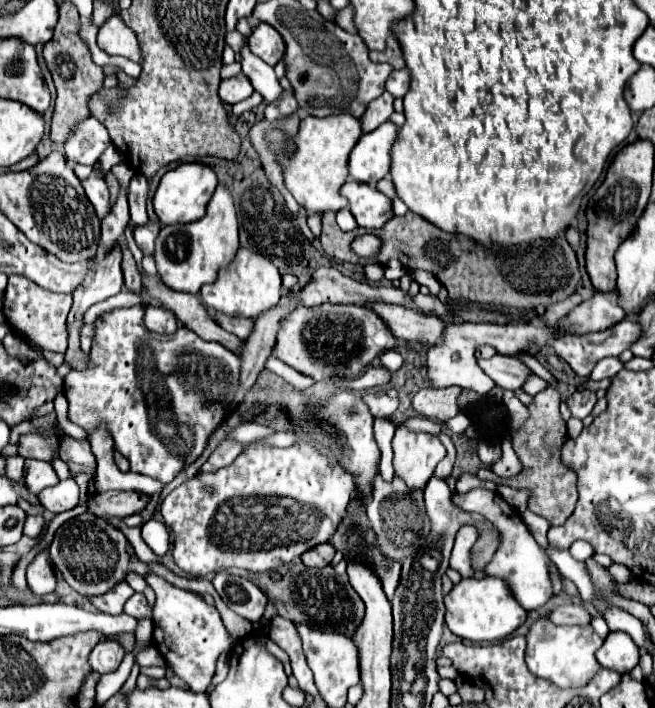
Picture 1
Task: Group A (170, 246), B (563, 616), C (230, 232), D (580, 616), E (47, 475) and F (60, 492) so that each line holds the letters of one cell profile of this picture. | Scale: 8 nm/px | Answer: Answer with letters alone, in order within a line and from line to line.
A C
B D
E
F

